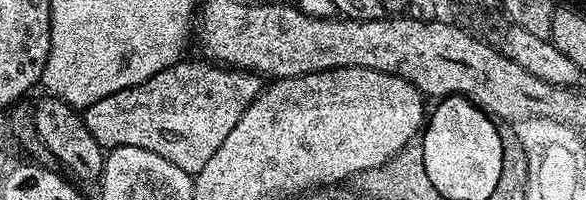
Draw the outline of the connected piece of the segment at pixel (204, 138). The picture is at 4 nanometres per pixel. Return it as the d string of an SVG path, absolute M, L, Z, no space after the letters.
M179 60L166 70L161 70L152 75L148 80L136 84L127 90L112 92L97 106L88 110L88 125L90 131L99 139L106 140L110 134L111 147L135 146L144 148L148 152L156 152L156 156L164 156L168 164L176 164L184 172L192 176L212 160L212 152L224 144L224 136L236 128L236 120L244 116L248 104L264 89L264 82L259 75L248 70L235 70L206 60L198 62L185 62Z

